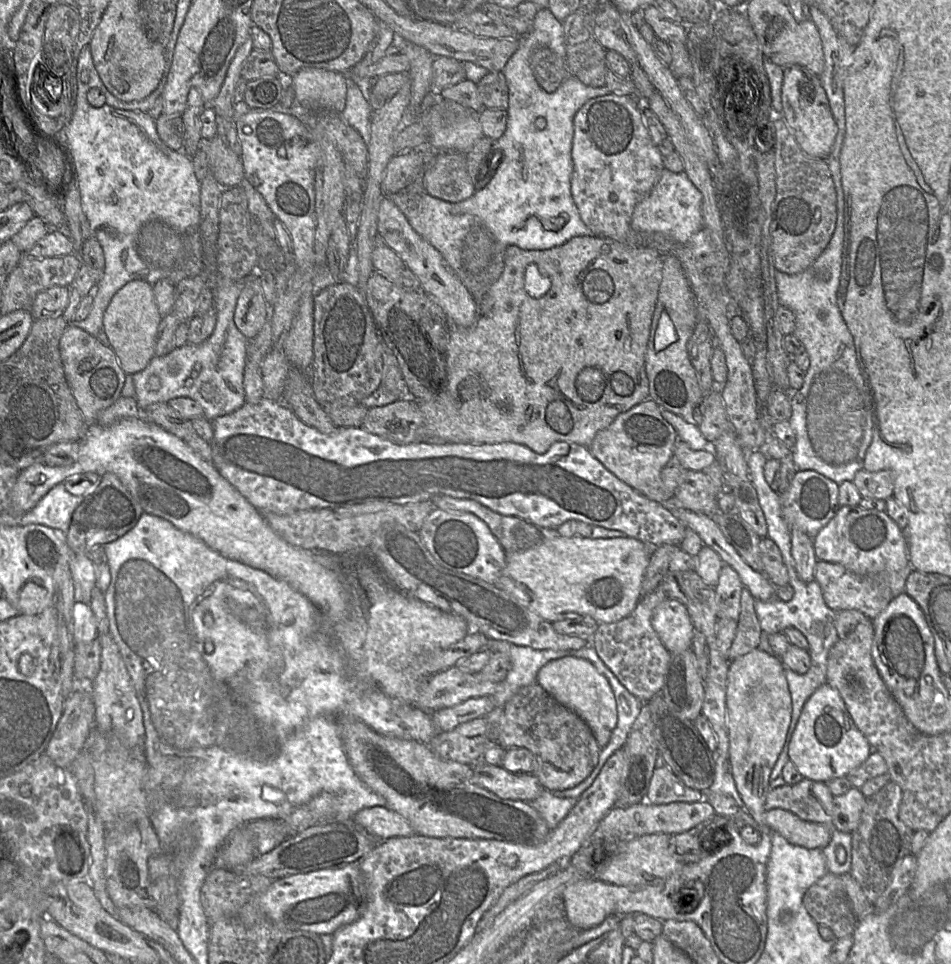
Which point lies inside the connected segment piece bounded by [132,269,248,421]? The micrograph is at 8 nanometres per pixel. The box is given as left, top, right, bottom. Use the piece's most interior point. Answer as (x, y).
(220, 360)

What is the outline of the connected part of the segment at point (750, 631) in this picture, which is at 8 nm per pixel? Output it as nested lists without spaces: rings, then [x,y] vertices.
[[[743,587],[737,630],[727,654],[729,661],[758,648],[762,630],[755,613],[754,600],[749,590]]]

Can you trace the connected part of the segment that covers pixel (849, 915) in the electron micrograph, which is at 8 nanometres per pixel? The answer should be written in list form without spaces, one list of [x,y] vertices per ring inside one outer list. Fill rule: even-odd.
[[[827,872],[807,889],[803,905],[816,923],[829,927],[837,939],[853,936],[858,919],[840,876]]]

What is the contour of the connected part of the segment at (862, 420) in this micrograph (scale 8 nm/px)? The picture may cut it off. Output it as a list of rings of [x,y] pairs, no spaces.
[[[809,6],[809,10],[810,19],[818,29],[824,54],[824,69],[819,75],[819,80],[826,92],[833,118],[838,127],[832,150],[826,158],[837,195],[837,221],[828,245],[811,266],[798,274],[787,274],[776,270],[775,281],[780,304],[788,307],[795,315],[796,326],[793,334],[805,346],[810,359],[802,386],[790,392],[792,413],[788,421],[796,435],[796,443],[791,448],[792,460],[796,470],[813,470],[840,484],[844,481],[853,482],[855,474],[864,469],[865,455],[874,434],[870,387],[858,363],[853,336],[843,319],[837,302],[837,291],[845,257],[843,254],[845,200],[840,169],[840,152],[845,137],[843,85],[856,46],[850,45],[839,37],[828,18],[817,7]]]

